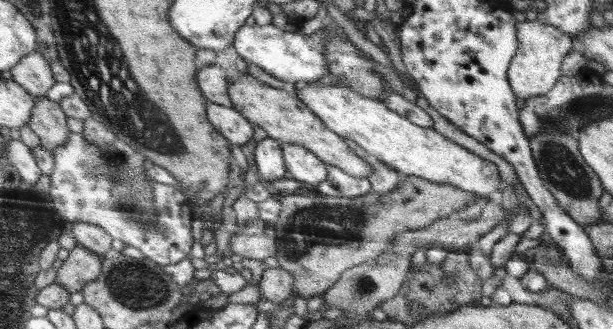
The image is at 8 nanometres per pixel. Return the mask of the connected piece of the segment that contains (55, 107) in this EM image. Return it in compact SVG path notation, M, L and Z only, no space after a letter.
M37 97L37 100L29 126L41 136L43 147L54 153L71 135L72 129L68 122L70 117L63 111L61 102L48 97Z

